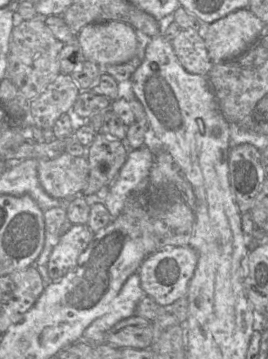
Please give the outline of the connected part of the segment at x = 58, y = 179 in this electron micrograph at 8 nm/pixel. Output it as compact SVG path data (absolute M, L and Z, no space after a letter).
M65 152L53 159L40 159L37 174L44 191L53 198L71 200L83 195L89 176L86 157Z

